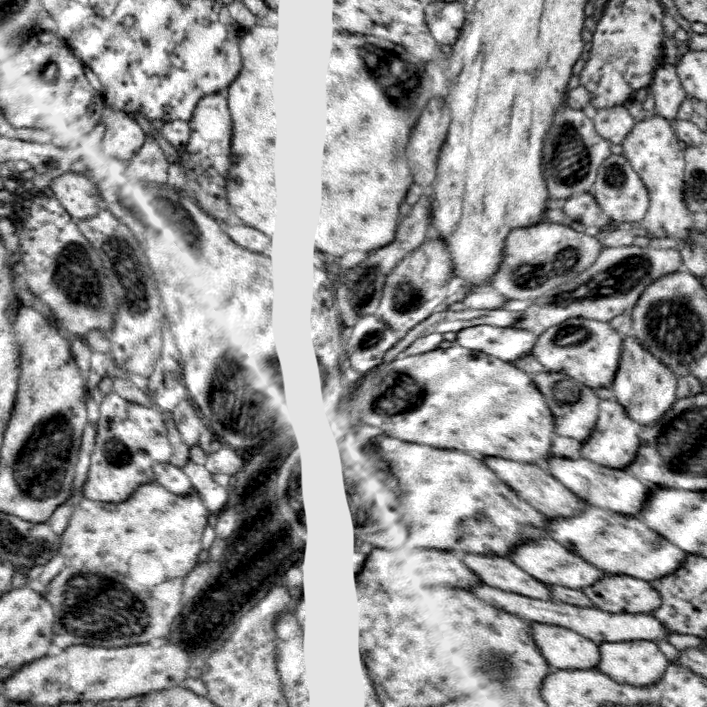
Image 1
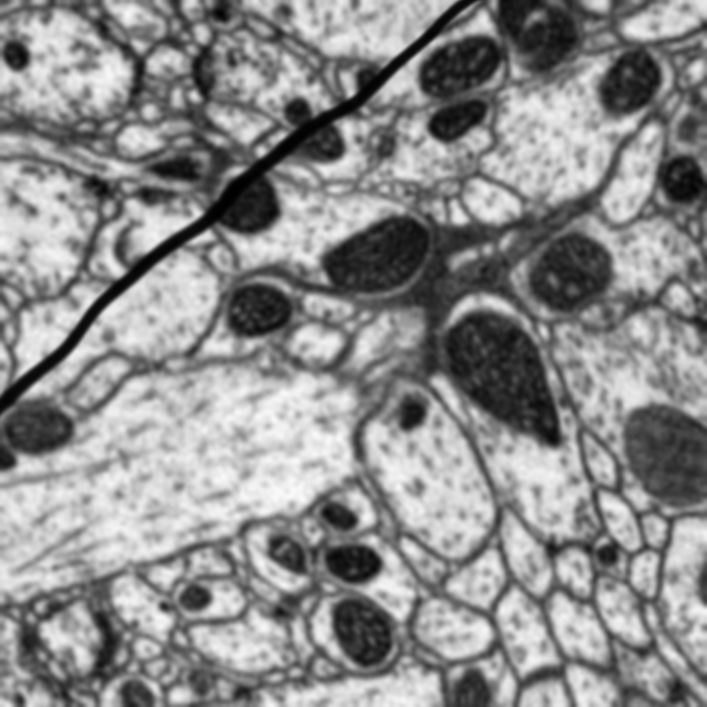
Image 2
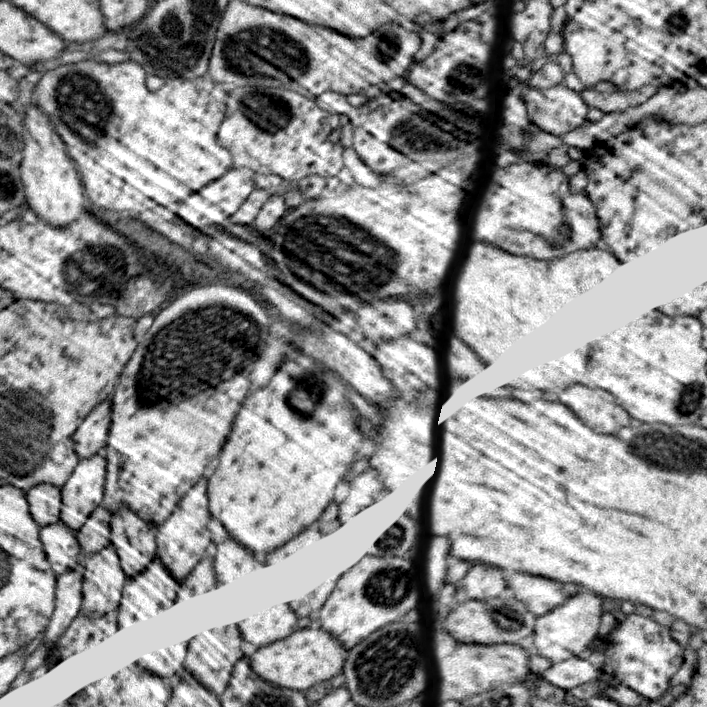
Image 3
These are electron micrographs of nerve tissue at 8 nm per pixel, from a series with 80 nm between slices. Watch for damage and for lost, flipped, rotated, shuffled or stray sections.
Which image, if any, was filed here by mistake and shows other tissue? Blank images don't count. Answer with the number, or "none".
none

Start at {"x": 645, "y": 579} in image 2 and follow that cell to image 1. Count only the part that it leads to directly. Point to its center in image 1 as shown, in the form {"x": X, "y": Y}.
{"x": 632, "y": 663}

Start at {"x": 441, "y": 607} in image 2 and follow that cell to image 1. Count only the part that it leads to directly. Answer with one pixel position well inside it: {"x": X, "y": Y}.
{"x": 645, "y": 390}

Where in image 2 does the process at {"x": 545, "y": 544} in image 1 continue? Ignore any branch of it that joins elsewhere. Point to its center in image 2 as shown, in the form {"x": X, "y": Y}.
{"x": 572, "y": 567}

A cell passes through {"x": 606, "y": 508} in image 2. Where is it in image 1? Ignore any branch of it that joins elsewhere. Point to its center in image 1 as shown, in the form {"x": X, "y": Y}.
{"x": 498, "y": 571}

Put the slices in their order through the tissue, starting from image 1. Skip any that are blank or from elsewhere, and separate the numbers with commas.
1, 3, 2

